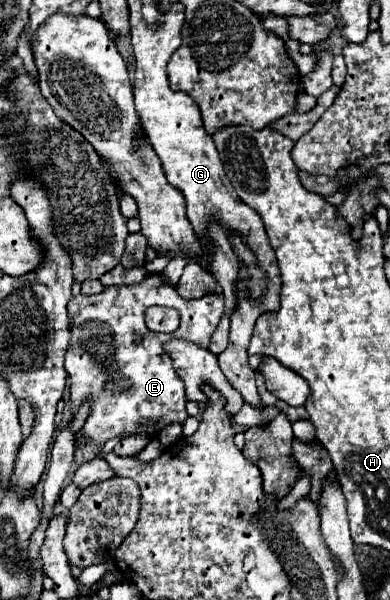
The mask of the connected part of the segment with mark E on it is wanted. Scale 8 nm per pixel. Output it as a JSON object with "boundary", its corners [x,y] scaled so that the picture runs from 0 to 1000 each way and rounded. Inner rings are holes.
{"boundary":[[[379,455],[354,475],[287,475],[251,492],[195,492],[174,505],[174,522],[185,528],[185,565],[169,585],[179,685],[195,692],[210,675],[231,675],[231,688],[200,718],[226,738],[256,745],[277,732],[323,725],[400,732],[426,708],[482,698],[472,642],[446,625],[441,598],[421,588],[421,575],[436,565],[477,565],[533,582],[544,555],[574,525],[569,488],[467,498],[451,478],[421,468],[415,455]],[[390,508],[441,512],[462,522],[462,542],[446,555],[395,555],[374,545],[369,522]],[[349,562],[364,568],[349,572]]]}

